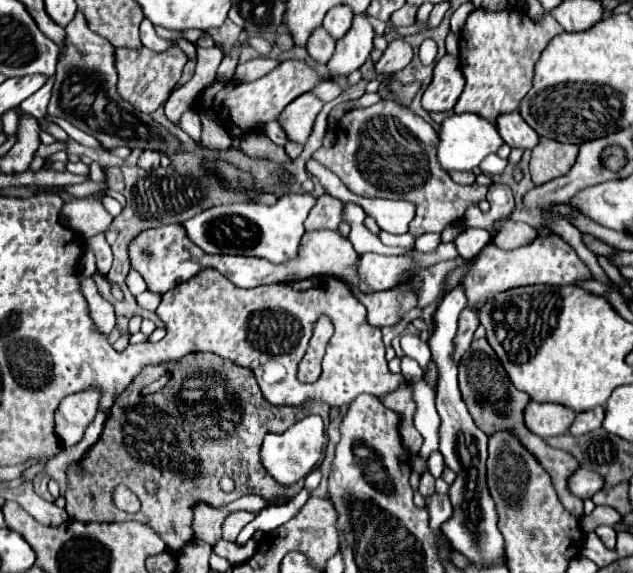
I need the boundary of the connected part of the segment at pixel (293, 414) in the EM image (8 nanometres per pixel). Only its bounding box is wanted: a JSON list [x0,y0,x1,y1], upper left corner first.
[66,353,328,553]

